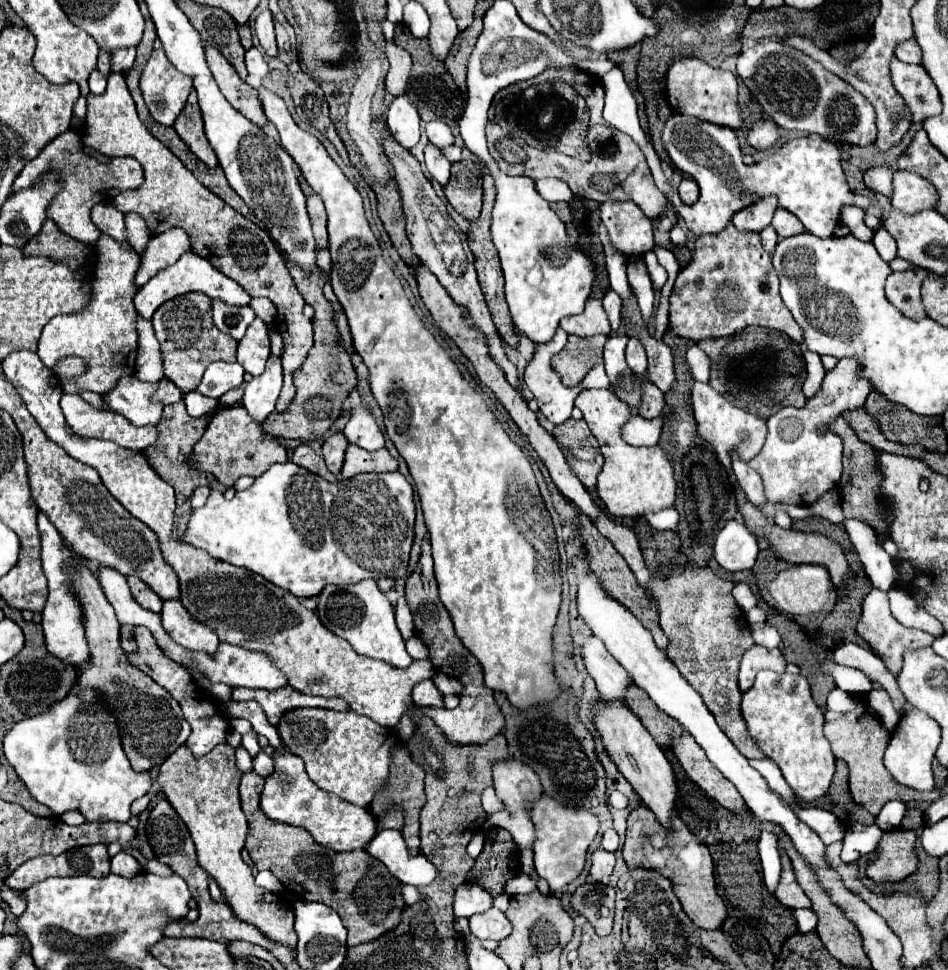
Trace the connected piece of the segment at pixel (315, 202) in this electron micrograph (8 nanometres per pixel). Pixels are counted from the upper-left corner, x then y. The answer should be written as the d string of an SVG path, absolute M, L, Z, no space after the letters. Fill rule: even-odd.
M311 195L307 199L307 211L309 211L309 217L311 217L317 247L327 247L329 245L329 239L327 239L327 215L325 215L325 207L323 207L323 201L319 199L319 195Z

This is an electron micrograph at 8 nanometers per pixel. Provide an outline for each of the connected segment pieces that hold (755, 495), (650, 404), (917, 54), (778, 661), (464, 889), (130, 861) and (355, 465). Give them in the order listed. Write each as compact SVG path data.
M733 459L733 473L737 475L737 481L741 485L741 489L745 491L747 499L757 505L763 507L767 501L765 493L763 493L763 483L759 479L759 475L755 471L751 471L751 467L747 463L741 463L739 459Z
M643 379L643 403L639 407L639 415L647 419L663 415L663 393L647 379Z
M909 39L907 43L901 43L897 47L897 59L901 59L903 63L921 63L921 47L917 45L915 39Z
M755 645L741 659L739 689L747 691L753 685L757 671L761 669L773 669L777 673L783 673L785 667L787 667L787 661L779 649L765 649L765 647Z
M463 883L457 887L455 901L453 901L453 909L457 917L469 919L471 915L483 913L491 907L493 907L493 897L483 887L473 883Z
M117 853L113 859L111 859L111 873L119 875L119 877L127 877L127 879L133 879L135 875L139 875L143 871L141 863L129 855L129 853Z
M349 445L345 453L345 463L341 469L341 479L351 479L353 475L359 473L387 473L387 471L397 471L399 463L387 449L379 451L365 451L357 445Z

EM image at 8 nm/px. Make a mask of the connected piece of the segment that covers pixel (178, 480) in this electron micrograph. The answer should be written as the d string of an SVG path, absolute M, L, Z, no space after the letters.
M179 401L179 403L173 403L173 405L167 405L163 409L163 417L161 417L161 423L157 425L157 441L153 445L149 445L143 453L147 457L147 463L161 475L163 481L167 481L173 489L175 489L175 495L177 495L177 505L183 505L191 493L197 489L197 487L203 487L203 485L211 485L215 479L211 479L211 475L207 473L201 473L201 471L195 471L191 469L185 461L187 457L191 455L193 451L193 445L199 441L199 437L205 433L209 421L211 421L213 413L207 413L203 417L191 417L185 409L185 403Z

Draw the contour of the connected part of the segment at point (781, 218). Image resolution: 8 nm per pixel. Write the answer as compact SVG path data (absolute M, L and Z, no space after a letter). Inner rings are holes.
M777 209L777 211L775 211L775 217L773 217L773 223L771 223L771 225L773 225L773 229L777 231L779 239L805 233L805 227L803 227L789 211L783 211L783 209Z

